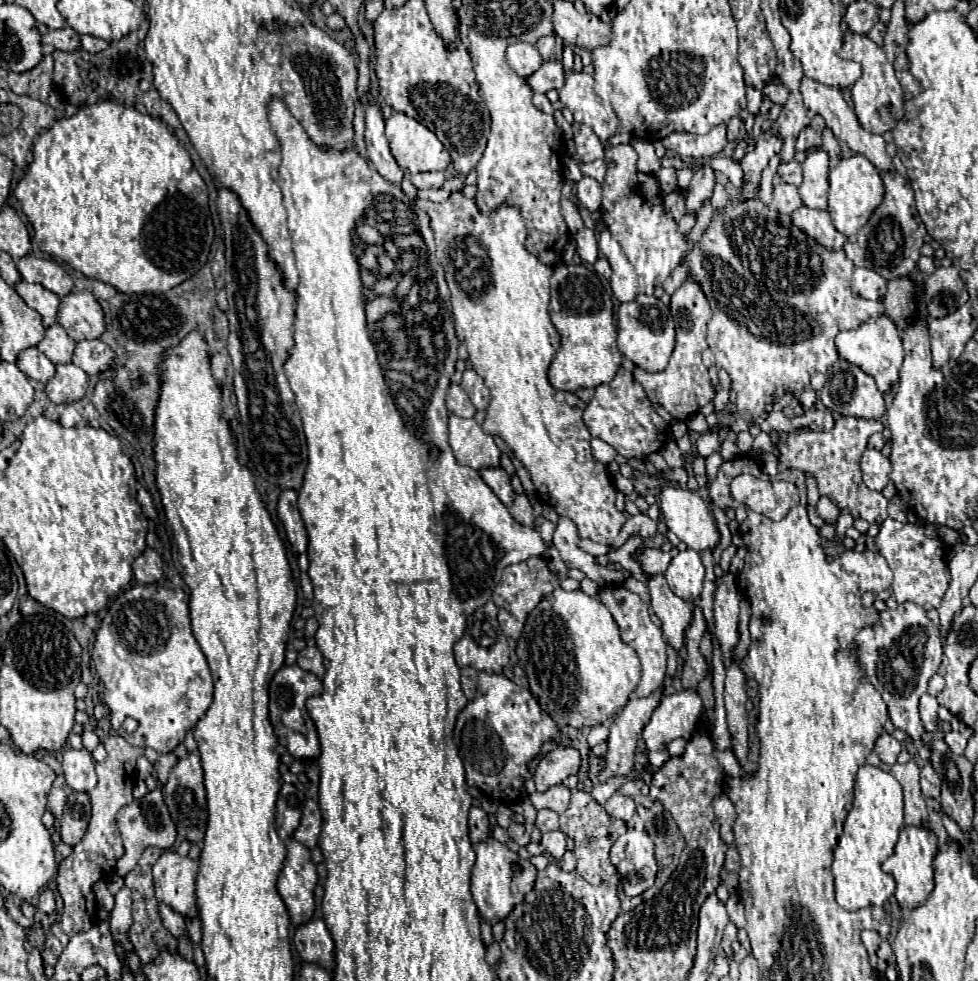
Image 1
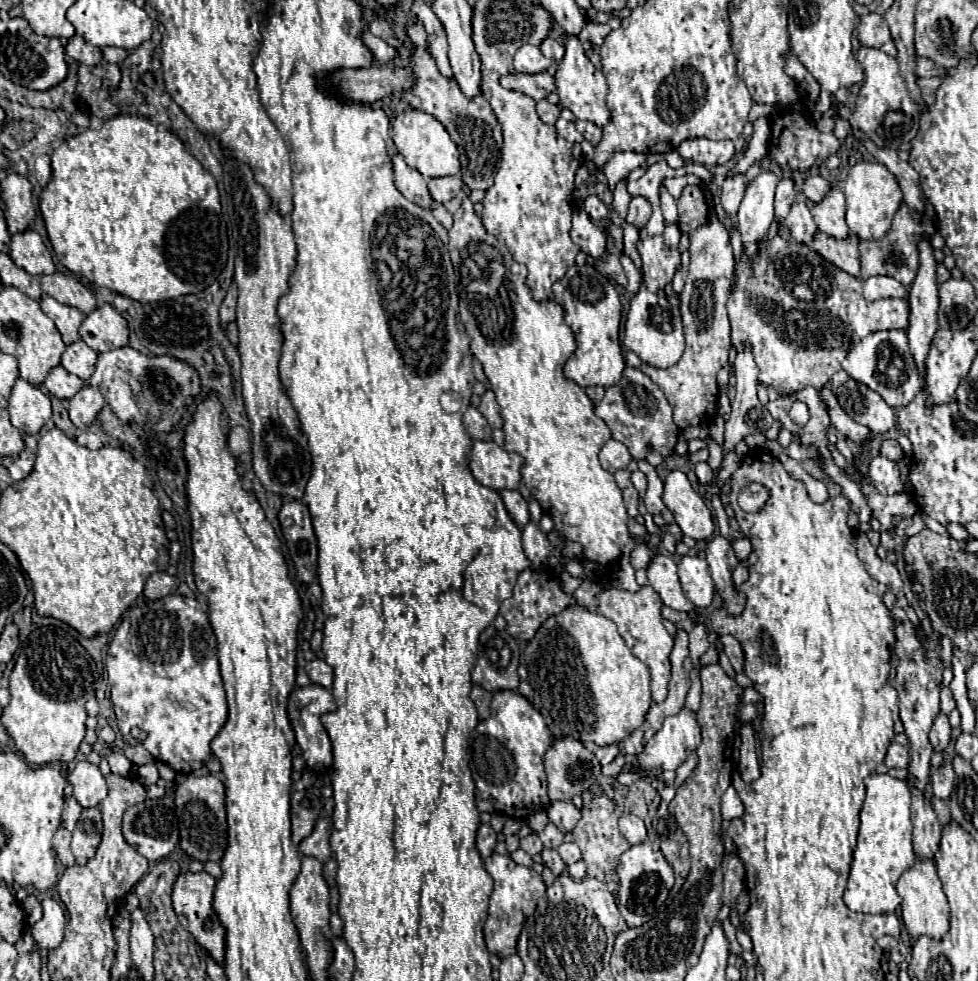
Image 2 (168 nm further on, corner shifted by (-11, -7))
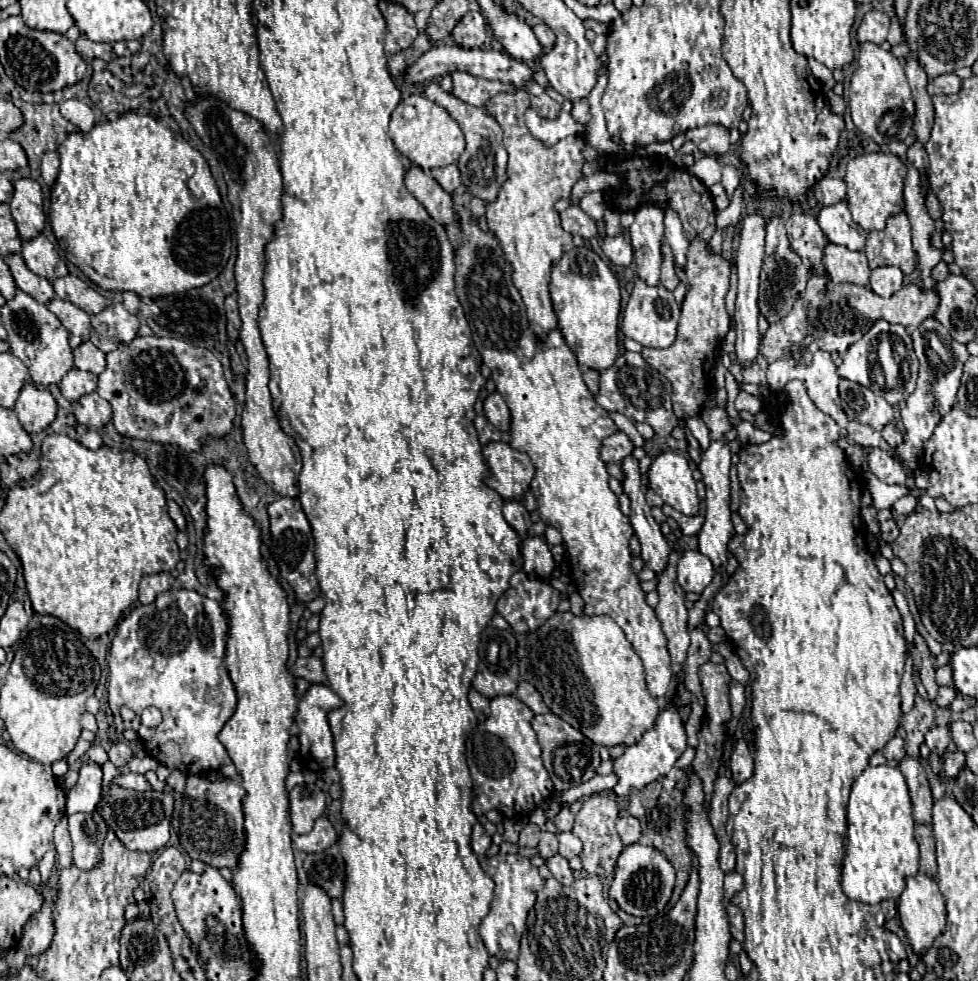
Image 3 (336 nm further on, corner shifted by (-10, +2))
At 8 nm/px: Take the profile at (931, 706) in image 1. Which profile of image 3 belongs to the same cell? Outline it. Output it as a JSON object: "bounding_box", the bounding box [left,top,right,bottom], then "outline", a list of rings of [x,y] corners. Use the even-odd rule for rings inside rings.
{"bounding_box":[926,726,950,754],"outline":[[[934,726],[934,728],[930,728],[928,732],[926,732],[926,742],[930,742],[928,746],[932,748],[932,752],[934,754],[944,754],[944,750],[946,750],[946,746],[950,744],[950,730],[948,730],[948,726]]]}

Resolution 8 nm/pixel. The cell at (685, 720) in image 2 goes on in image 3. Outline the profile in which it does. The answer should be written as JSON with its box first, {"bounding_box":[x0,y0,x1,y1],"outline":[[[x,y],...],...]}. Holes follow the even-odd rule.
{"bounding_box":[614,708,688,796],"outline":[[[666,708],[664,712],[660,712],[660,716],[656,718],[654,728],[646,730],[644,736],[640,738],[640,742],[636,742],[634,746],[628,746],[626,752],[614,760],[614,772],[618,774],[618,784],[614,788],[614,792],[618,796],[626,796],[630,790],[640,790],[646,784],[654,782],[658,776],[666,776],[674,762],[682,756],[682,752],[688,748],[686,744],[686,730],[684,730],[684,722],[680,718],[680,714],[674,708]]]}

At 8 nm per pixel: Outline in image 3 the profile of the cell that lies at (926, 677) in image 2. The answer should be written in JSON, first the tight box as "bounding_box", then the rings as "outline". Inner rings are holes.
{"bounding_box":[900,756,932,824],"outline":[[[906,756],[900,762],[900,772],[906,778],[908,790],[910,790],[910,798],[912,798],[912,812],[914,812],[914,820],[922,822],[922,824],[930,824],[932,822],[932,794],[930,794],[930,784],[926,778],[926,770],[920,762],[920,758],[912,758]]]}

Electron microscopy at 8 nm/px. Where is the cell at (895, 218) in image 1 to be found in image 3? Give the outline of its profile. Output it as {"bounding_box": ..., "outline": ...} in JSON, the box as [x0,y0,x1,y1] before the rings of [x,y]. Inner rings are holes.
{"bounding_box":[866,212,916,274],"outline":[[[904,212],[888,218],[884,230],[872,230],[866,238],[866,256],[870,268],[898,266],[904,274],[914,272],[916,254],[910,240],[910,222]]]}

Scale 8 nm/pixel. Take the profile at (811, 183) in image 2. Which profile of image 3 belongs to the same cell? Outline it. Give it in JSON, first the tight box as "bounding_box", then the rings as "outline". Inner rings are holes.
{"bounding_box":[812,176,846,206],"outline":[[[824,176],[822,180],[818,180],[812,186],[812,192],[816,196],[816,200],[826,206],[826,204],[836,204],[838,200],[846,200],[846,184],[840,178],[830,178]]]}

